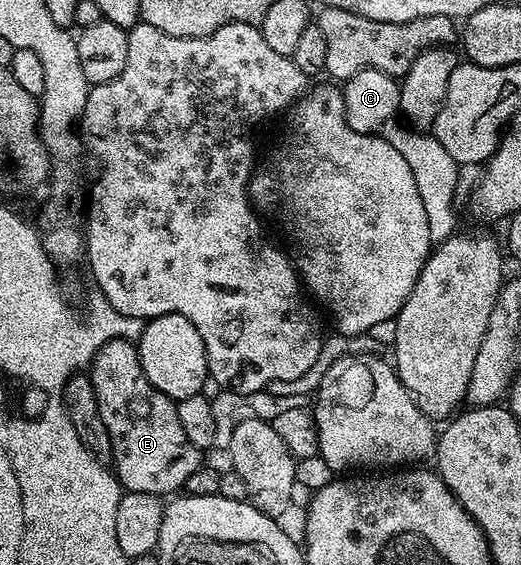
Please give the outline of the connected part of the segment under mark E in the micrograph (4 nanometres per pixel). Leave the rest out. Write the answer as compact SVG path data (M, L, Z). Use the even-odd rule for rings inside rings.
M110 339L91 360L89 376L98 412L112 442L113 472L122 490L167 497L182 489L201 466L201 451L181 429L176 400L161 393L145 377L138 346L130 339Z

